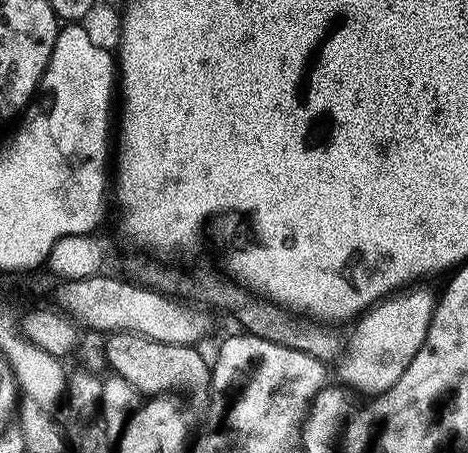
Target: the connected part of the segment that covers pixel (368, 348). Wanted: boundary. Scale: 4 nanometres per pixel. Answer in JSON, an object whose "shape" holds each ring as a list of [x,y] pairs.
{"shape":[[[418,284],[391,293],[378,301],[353,323],[348,340],[337,359],[337,380],[343,387],[368,398],[386,393],[399,381],[427,337],[437,303],[435,292]]]}

